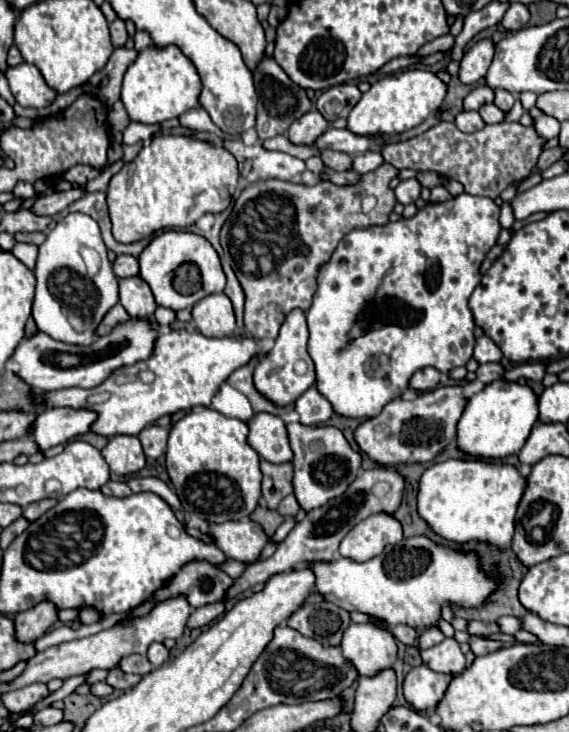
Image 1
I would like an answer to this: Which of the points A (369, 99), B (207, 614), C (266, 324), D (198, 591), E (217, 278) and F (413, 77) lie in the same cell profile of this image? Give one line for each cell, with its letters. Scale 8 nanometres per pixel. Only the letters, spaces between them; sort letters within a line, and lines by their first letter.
A F
B
C
D
E

